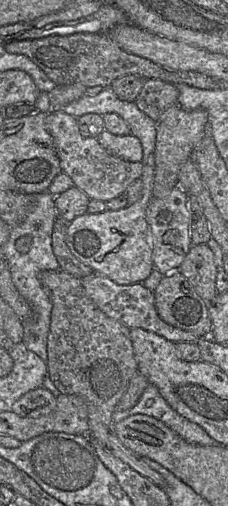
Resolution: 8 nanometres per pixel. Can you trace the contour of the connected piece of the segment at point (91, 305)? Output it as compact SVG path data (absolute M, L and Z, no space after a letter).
M60 269L41 271L38 278L53 305L47 344L49 377L60 394L74 394L85 399L88 407L88 435L92 440L99 442L113 456L128 464L135 471L147 477L164 490L166 484L164 477L153 470L143 460L142 456L127 448L120 441L115 430L115 422L112 418L113 412L126 392L131 378L138 371L130 337L130 328L103 313L87 295L81 279Z

